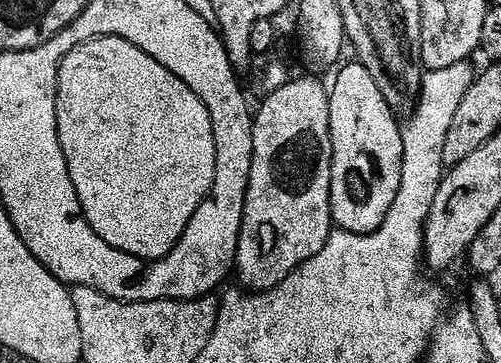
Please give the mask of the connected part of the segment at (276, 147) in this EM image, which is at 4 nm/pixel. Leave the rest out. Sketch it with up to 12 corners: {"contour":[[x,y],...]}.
{"contour":[[329,92],[260,107],[234,256],[273,291],[334,230]]}

